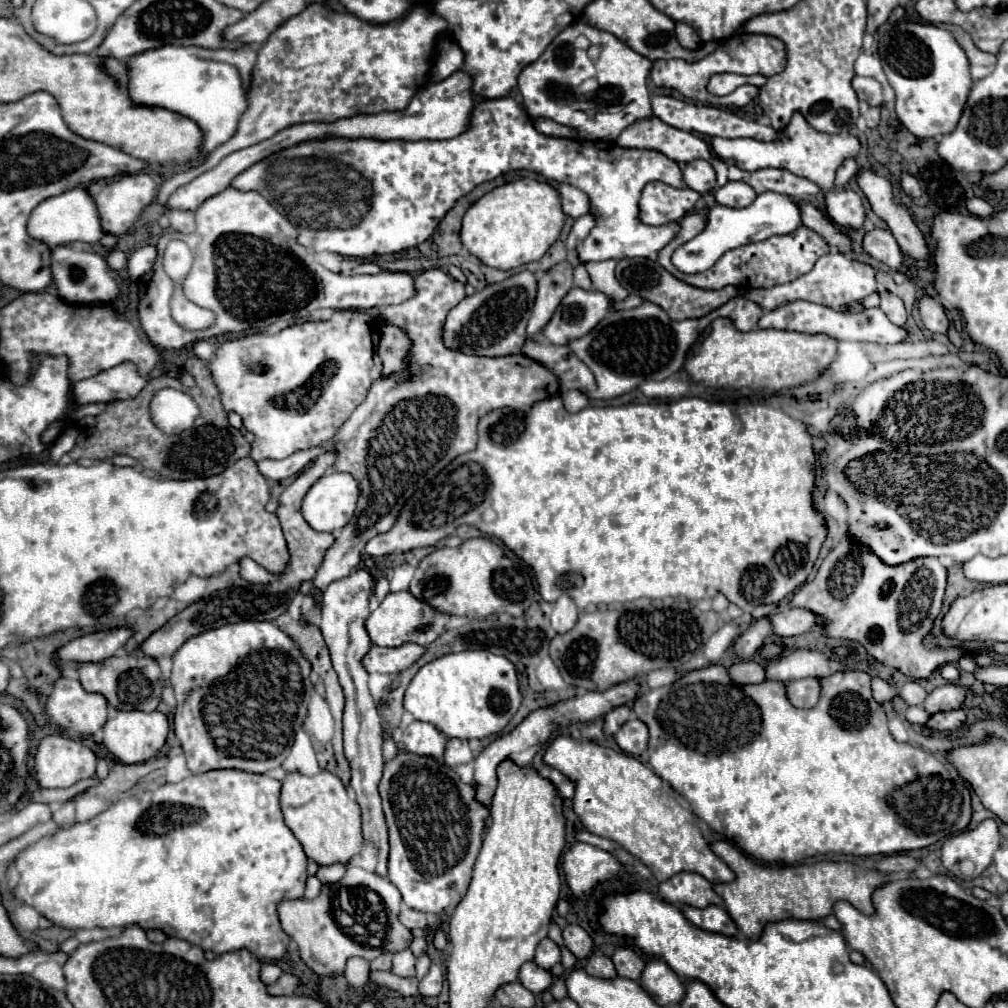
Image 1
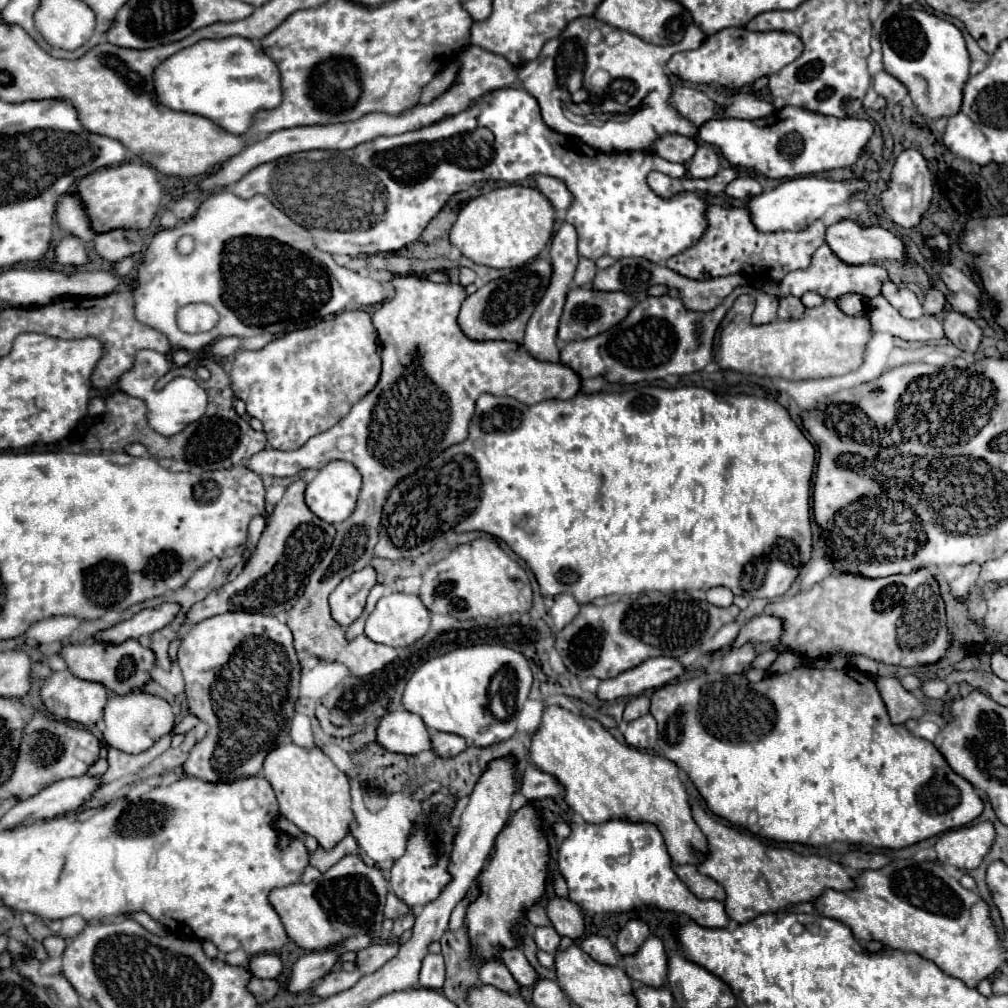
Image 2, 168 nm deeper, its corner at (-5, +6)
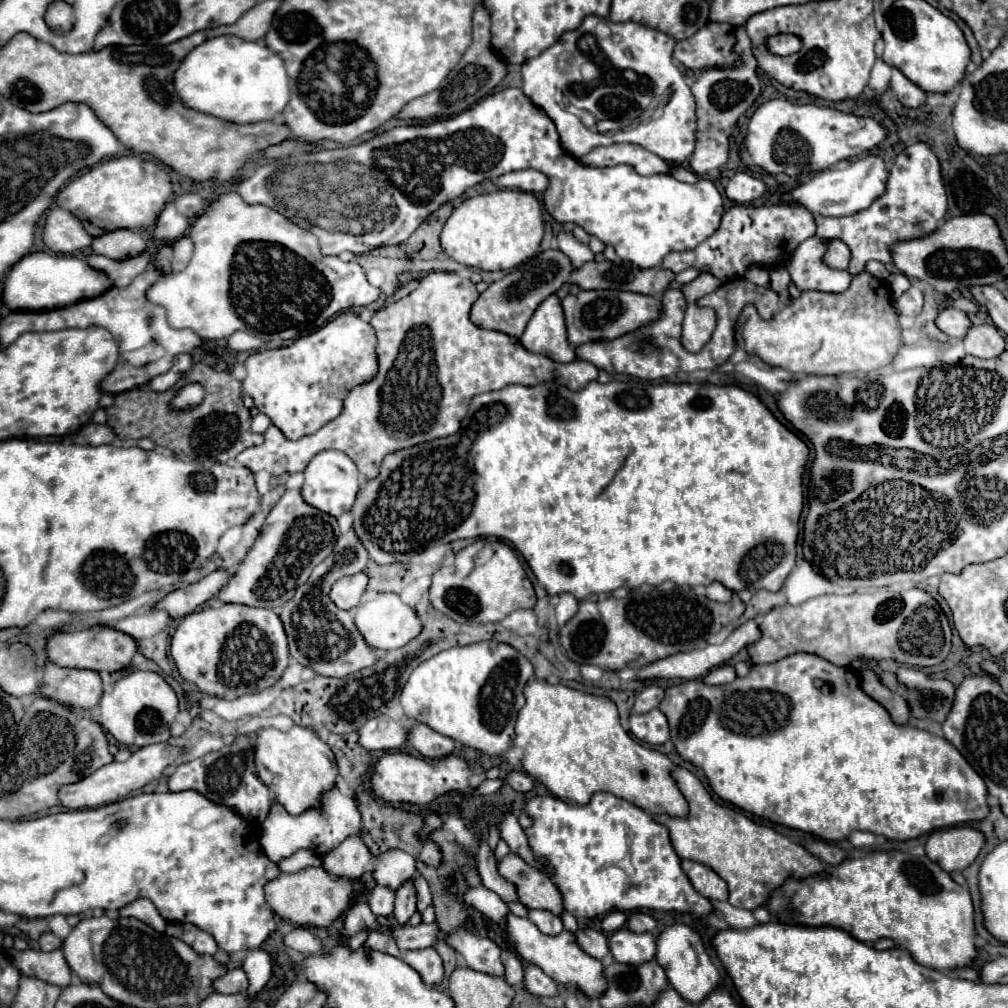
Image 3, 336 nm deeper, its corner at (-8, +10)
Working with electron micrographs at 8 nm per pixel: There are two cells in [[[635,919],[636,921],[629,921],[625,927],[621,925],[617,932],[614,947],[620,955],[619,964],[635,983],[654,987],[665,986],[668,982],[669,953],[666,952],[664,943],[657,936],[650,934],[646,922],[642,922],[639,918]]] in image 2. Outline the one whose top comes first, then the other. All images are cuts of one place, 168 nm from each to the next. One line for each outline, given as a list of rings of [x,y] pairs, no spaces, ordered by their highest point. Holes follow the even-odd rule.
[[[639,918],[635,919],[636,921],[629,921],[625,927],[621,925],[617,932],[614,947],[620,956],[637,953],[640,946],[643,946],[643,943],[651,936],[650,928],[646,922],[642,922]]]
[[[649,936],[637,953],[620,956],[619,964],[633,982],[660,987],[668,982],[669,953],[657,936]]]

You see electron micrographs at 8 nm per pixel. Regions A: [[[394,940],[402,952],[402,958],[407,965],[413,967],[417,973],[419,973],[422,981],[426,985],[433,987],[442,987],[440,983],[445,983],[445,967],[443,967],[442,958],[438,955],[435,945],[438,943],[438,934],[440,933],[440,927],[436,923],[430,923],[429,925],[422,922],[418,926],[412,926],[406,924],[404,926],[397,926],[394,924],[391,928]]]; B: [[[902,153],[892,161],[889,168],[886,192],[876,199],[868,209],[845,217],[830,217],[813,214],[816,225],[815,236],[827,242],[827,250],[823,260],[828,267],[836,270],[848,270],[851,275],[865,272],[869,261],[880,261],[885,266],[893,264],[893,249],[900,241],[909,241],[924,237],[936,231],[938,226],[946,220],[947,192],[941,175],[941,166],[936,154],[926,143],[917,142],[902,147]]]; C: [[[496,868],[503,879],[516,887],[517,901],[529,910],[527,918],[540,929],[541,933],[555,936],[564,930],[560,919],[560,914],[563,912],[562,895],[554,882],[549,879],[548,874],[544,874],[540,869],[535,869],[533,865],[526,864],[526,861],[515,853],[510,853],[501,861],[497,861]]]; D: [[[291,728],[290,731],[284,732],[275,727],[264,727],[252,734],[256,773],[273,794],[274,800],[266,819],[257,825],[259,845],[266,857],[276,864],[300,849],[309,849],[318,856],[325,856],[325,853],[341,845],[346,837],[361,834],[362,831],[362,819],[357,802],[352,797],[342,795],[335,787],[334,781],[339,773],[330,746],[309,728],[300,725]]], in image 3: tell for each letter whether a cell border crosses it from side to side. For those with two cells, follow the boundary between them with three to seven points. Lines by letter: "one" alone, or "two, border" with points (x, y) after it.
A: two, border (433, 948), (429, 946), (419, 949), (407, 949), (402, 953)
B: two, border (828, 243), (833, 238), (838, 238), (845, 244), (850, 253), (847, 269)
C: two, border (529, 910), (532, 908), (545, 908), (559, 916)
D: two, border (334, 787), (321, 795), (318, 805), (297, 814), (287, 812), (274, 801)

